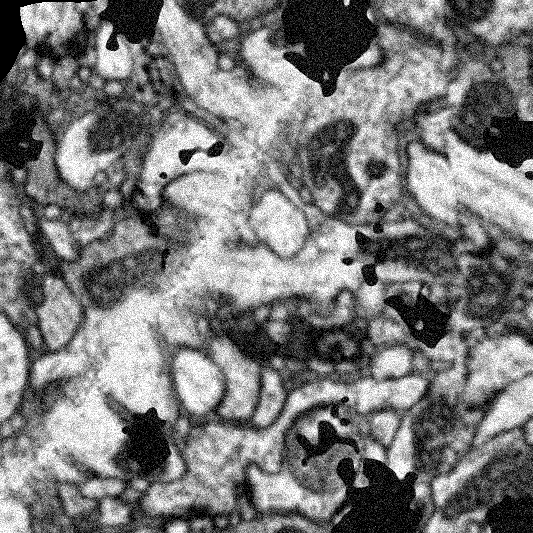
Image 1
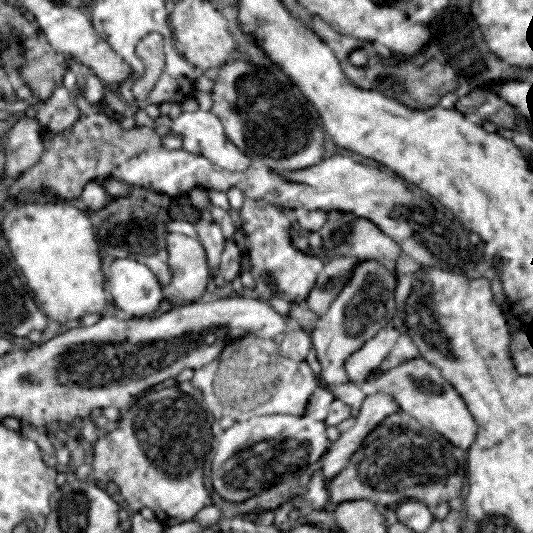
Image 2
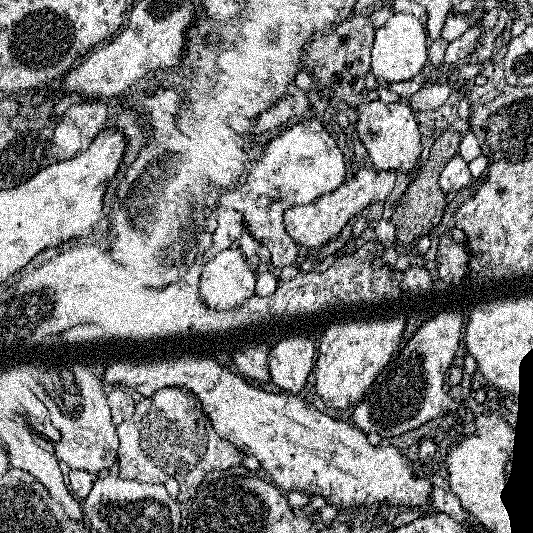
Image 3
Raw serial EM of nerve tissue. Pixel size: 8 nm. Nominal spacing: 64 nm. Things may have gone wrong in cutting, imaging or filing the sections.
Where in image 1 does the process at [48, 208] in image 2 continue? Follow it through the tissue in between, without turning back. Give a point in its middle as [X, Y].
[133, 365]

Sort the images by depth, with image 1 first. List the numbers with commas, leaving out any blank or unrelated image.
1, 3, 2

